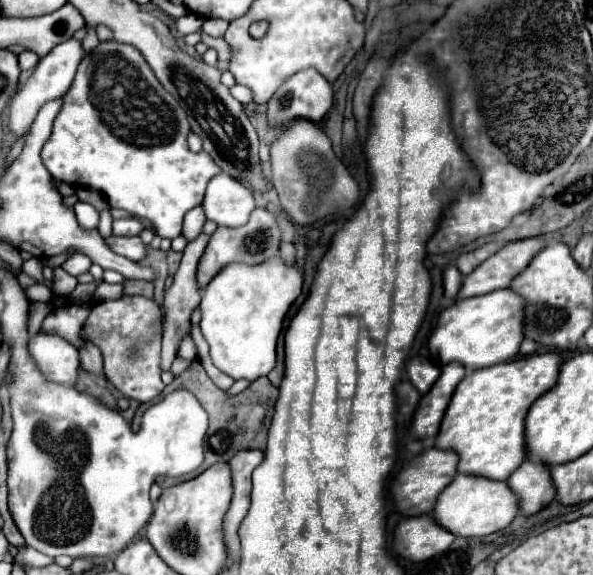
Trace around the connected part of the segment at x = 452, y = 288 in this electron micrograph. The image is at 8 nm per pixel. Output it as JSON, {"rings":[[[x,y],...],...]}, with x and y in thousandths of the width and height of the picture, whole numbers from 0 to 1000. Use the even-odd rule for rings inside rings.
{"rings":[[[757,463],[747,477],[747,497],[750,497],[750,515],[757,522],[767,522],[767,508],[774,508],[774,494],[781,490],[781,477],[767,466],[767,463]]]}

